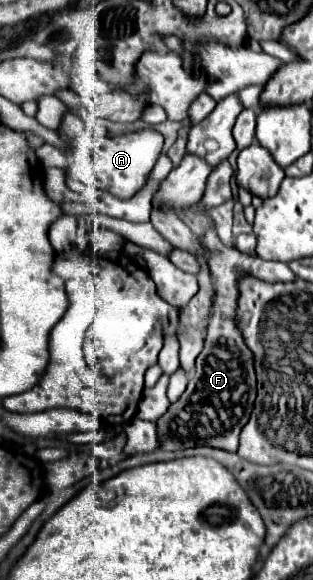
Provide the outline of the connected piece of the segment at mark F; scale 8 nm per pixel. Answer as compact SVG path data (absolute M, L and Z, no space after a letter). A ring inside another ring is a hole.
M210 228L204 236L204 246L208 246L208 270L216 278L214 290L214 314L208 322L208 334L202 352L196 358L196 374L188 380L184 394L170 404L170 408L154 420L158 448L168 452L178 452L196 446L212 446L228 452L236 452L238 434L250 418L256 400L256 370L254 354L246 346L242 332L236 326L236 304L238 304L238 278L250 274L264 282L294 282L296 276L282 262L268 262L256 254L242 254L236 248L226 248L216 230Z

